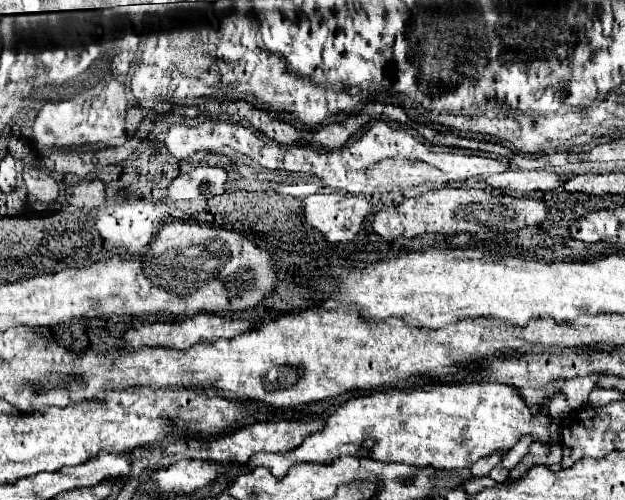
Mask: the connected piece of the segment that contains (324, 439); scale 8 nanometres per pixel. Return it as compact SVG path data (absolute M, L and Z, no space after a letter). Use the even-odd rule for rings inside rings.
M452 383L414 391L370 391L340 405L324 419L324 427L310 433L300 447L286 453L252 455L246 471L268 467L276 479L282 479L298 463L332 463L344 455L360 457L366 439L372 439L374 445L364 455L374 461L414 467L432 465L434 469L454 471L472 467L478 459L492 453L506 455L526 435L532 435L550 449L552 423L544 411L532 413L518 389L502 383Z

